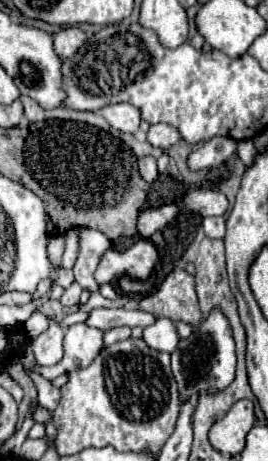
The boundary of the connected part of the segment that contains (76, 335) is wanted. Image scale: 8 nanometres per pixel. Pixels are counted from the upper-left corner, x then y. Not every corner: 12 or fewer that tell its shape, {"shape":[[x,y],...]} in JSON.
{"shape":[[73,324],[65,332],[65,354],[45,378],[89,366],[103,350],[103,330]]}

